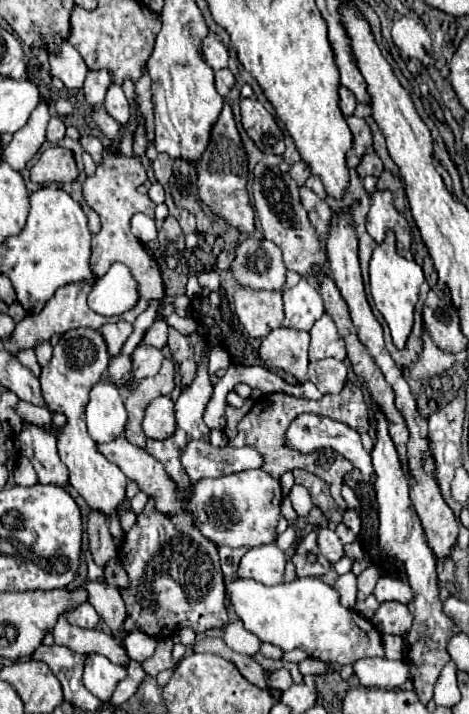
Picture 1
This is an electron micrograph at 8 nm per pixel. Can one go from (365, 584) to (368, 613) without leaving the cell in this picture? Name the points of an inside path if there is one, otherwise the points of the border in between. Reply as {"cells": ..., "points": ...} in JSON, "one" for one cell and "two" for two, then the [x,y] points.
{"cells":"two","points":[[357,604],[362,603],[364,599],[367,599],[369,596],[373,594]]}

